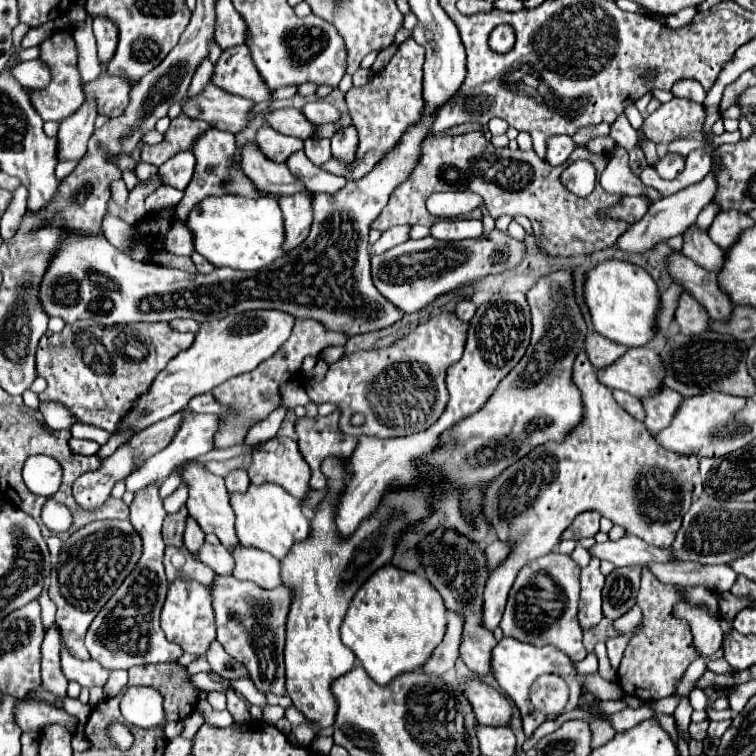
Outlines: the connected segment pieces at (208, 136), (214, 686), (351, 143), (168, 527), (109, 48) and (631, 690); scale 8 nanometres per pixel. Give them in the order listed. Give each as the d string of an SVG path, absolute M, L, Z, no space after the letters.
M220 129L206 131L194 143L196 169L194 169L190 185L184 189L182 201L176 205L176 217L178 219L186 221L186 217L190 215L190 209L194 209L194 205L198 201L202 201L202 197L226 195L226 193L236 193L236 195L242 195L242 197L264 197L264 195L268 195L268 193L258 193L258 189L254 189L250 185L250 179L242 173L234 155L236 155L236 137L232 133L226 133L226 131L220 131Z
M204 673L193 674L190 677L192 684L198 685L198 687L202 687L204 691L218 691L218 693L226 693L228 689L232 689L232 685L224 685L224 683L218 683L218 681L212 681L208 675L204 675Z
M348 127L332 137L332 157L340 163L352 163L356 157L356 147L358 147L358 135L354 127Z
M186 507L180 509L178 513L174 515L166 515L162 535L166 545L174 545L174 547L182 547L182 533L184 533L184 527L186 527Z
M94 17L92 29L94 29L96 45L98 45L98 59L102 65L106 65L116 53L118 29L114 29L114 23L106 21L106 17Z
M642 567L642 583L638 591L638 605L642 609L642 623L644 629L634 635L624 651L620 669L618 669L618 679L626 695L638 697L642 701L648 699L662 699L670 697L674 693L674 685L678 679L682 678L682 673L686 671L694 659L700 657L697 649L693 645L690 625L678 617L672 615L670 609L664 605L676 605L683 599L690 603L702 605L710 615L717 617L719 614L718 595L716 591L708 587L682 587L682 585L666 585L654 577L654 573L648 567Z

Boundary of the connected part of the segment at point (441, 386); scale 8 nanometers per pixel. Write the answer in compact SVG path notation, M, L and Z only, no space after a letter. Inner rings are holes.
M444 311L426 323L420 323L414 327L410 333L400 337L396 343L384 349L370 349L370 351L354 351L350 355L344 355L340 361L332 363L326 377L318 383L308 383L306 393L314 403L334 403L340 409L340 429L346 435L372 435L378 439L390 439L390 437L404 437L404 435L414 435L438 421L442 411L446 409L448 403L448 389L446 389L446 369L460 361L466 345L466 333L468 333L468 323L458 319L454 311ZM352 413L364 413L366 423L362 427L352 427L350 425L350 415Z

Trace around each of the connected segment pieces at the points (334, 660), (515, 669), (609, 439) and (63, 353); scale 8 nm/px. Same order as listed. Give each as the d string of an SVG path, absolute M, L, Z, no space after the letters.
M328 457L322 463L322 471L328 477L328 497L322 503L322 511L312 519L312 533L306 541L296 543L282 559L282 581L292 585L294 597L286 627L286 695L294 707L316 727L326 729L336 719L336 699L330 691L332 683L346 675L354 667L354 653L340 641L340 625L354 593L368 581L368 577L386 565L394 553L394 541L402 529L410 523L422 521L430 515L430 493L420 487L414 493L392 493L386 501L360 523L350 539L342 539L336 533L334 509L338 497L346 487L344 465L336 457Z
M504 637L492 651L492 675L494 679L498 681L500 689L516 703L516 707L520 709L522 713L522 721L524 721L524 733L530 737L532 731L544 721L544 713L536 713L534 705L530 703L528 699L528 689L530 685L540 677L540 675L546 675L546 673L554 673L554 675L560 675L568 687L570 687L570 701L566 705L566 711L570 709L576 709L578 707L578 697L580 697L580 681L578 681L578 675L576 675L576 667L574 663L566 657L566 653L562 653L560 649L554 649L554 645L544 645L544 647L534 647L534 645L524 645L522 641L516 641L516 639L508 639Z
M586 351L578 353L574 363L574 383L582 391L584 401L584 421L576 427L564 443L546 443L536 447L528 457L516 461L508 467L498 479L494 479L486 489L486 503L484 513L486 519L496 529L498 539L508 539L514 543L510 557L490 575L486 589L484 589L484 605L482 605L482 625L484 629L494 631L502 619L508 591L518 575L518 571L532 559L538 559L550 553L556 543L560 543L562 531L574 521L574 517L582 511L596 509L602 517L610 519L614 525L622 525L630 535L644 539L656 547L670 547L676 531L682 525L684 513L690 509L692 497L692 475L698 471L698 457L696 455L678 455L674 451L662 449L654 435L646 429L642 421L636 421L626 413L612 397L610 387L602 385L596 377L596 369L590 365Z
M82 319L66 325L60 333L44 333L36 353L36 369L48 381L42 399L64 403L78 421L114 433L118 421L126 417L130 405L146 389L150 389L154 377L174 359L180 351L188 349L194 341L194 333L180 333L170 323L148 323L148 329L140 325L112 325L104 327L96 321Z

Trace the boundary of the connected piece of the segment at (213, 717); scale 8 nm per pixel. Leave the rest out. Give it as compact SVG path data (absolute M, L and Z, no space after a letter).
M206 701L198 703L196 709L204 715L204 723L206 725L212 725L212 727L230 727L234 723L232 715L228 711L216 711L216 709L210 709L210 705Z

